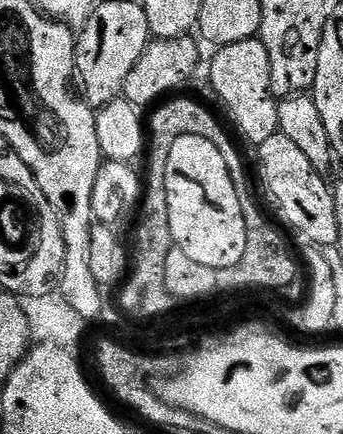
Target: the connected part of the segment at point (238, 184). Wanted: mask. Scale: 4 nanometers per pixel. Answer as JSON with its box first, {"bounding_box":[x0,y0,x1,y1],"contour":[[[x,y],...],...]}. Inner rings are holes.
{"bounding_box":[145,98,253,197],"contour":[[[168,98],[166,101],[163,101],[168,101],[168,103],[160,102],[154,108],[156,111],[152,113],[151,119],[149,115],[149,150],[145,155],[145,160],[147,159],[145,186],[150,191],[159,191],[159,183],[165,183],[165,179],[159,179],[159,167],[165,167],[169,161],[169,149],[173,149],[173,141],[177,141],[177,137],[181,137],[182,135],[200,135],[209,141],[213,141],[217,145],[217,149],[221,149],[221,157],[225,157],[225,165],[229,165],[231,176],[233,177],[233,185],[237,189],[239,196],[242,197],[245,193],[252,191],[253,184],[247,180],[247,167],[243,164],[243,155],[235,148],[234,141],[227,136],[228,128],[226,126],[223,128],[215,120],[214,113],[209,108],[202,107],[197,100],[170,99]]]}

